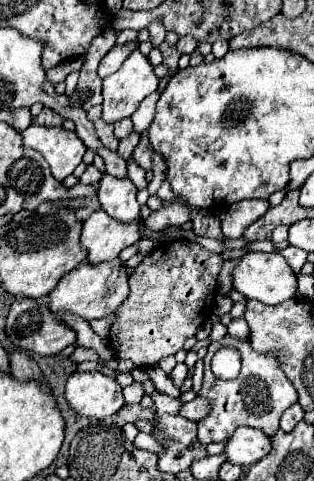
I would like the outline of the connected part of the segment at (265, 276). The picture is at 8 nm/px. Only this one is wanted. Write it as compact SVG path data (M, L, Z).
M249 252L241 258L239 266L233 272L233 288L239 290L245 298L259 300L261 304L267 306L277 306L297 294L297 276L279 252L271 252L271 254Z

